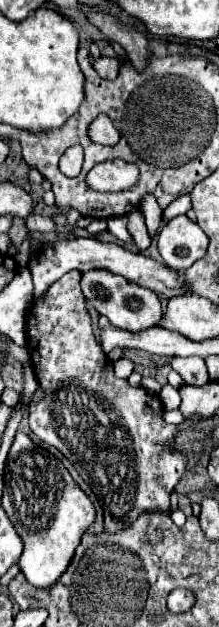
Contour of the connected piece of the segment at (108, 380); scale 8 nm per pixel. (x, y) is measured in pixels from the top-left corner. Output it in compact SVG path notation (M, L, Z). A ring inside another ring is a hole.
M66 273L46 291L46 299L30 309L28 319L28 353L36 373L36 379L44 391L44 399L30 403L30 429L46 445L56 445L56 449L74 461L80 477L96 493L102 509L106 531L122 531L144 511L166 511L170 505L170 493L178 485L186 471L184 453L172 449L160 449L172 445L178 431L176 425L168 425L162 419L164 407L156 393L146 391L142 385L132 387L126 379L114 375L114 365L108 361L102 345L92 333L92 321L86 309L86 299L80 291L80 273ZM94 445L104 447L110 457L94 457Z

